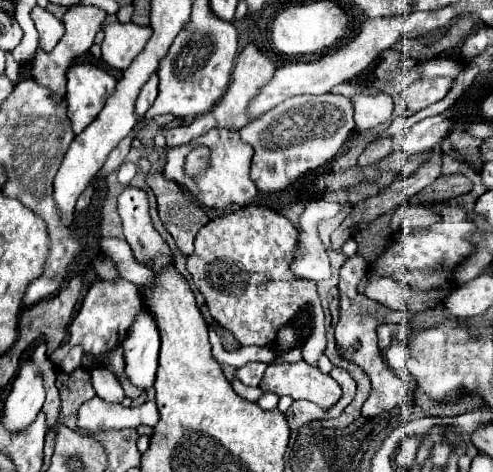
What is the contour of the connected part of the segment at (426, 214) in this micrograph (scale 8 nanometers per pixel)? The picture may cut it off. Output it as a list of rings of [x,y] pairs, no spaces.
[[[403,206],[399,208],[393,218],[391,218],[391,230],[393,234],[403,232],[405,228],[413,228],[413,230],[423,230],[429,228],[433,222],[437,222],[437,214],[429,208],[423,206]]]

